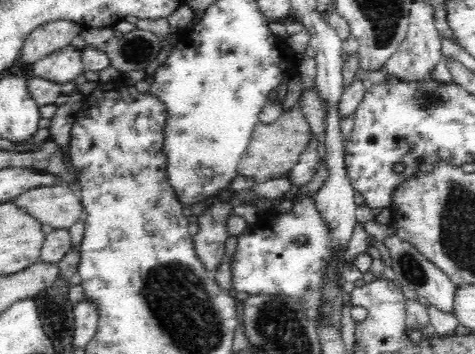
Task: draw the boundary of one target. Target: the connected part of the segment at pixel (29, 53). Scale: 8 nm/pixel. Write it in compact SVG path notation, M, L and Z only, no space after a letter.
M46 21L26 37L19 55L27 64L38 61L55 49L70 45L72 39L83 30L84 27L74 21Z

